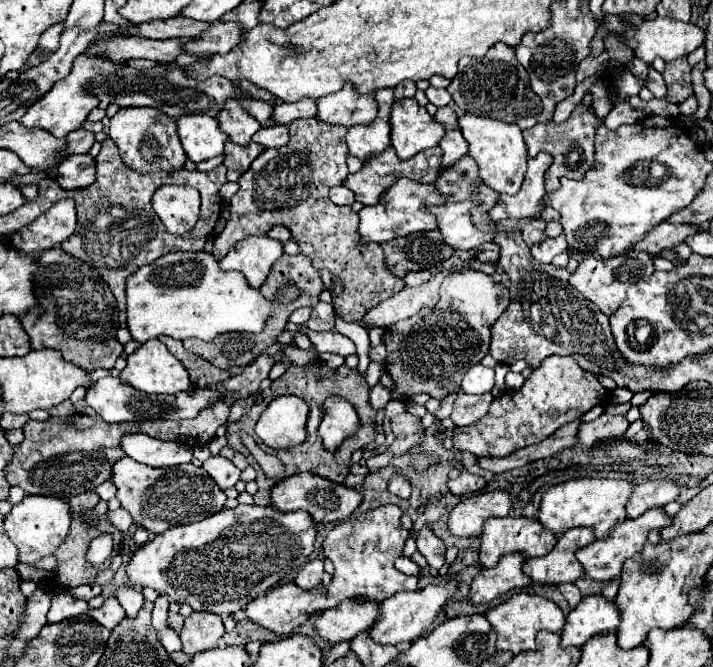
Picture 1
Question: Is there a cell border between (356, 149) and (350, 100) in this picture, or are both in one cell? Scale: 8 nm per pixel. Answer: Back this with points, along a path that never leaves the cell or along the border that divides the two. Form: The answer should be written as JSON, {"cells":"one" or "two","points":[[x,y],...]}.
{"cells":"two","points":[[348,128],[353,128],[355,125],[369,125],[370,122],[374,121],[374,118],[377,116],[378,113],[376,92]]}

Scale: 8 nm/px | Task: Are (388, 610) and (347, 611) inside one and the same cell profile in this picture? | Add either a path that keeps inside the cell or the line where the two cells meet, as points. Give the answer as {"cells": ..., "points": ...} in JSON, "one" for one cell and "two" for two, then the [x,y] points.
{"cells":"two","points":[[367,632],[371,628],[371,625],[374,625],[375,621],[377,621],[377,619],[379,618],[379,602]]}

